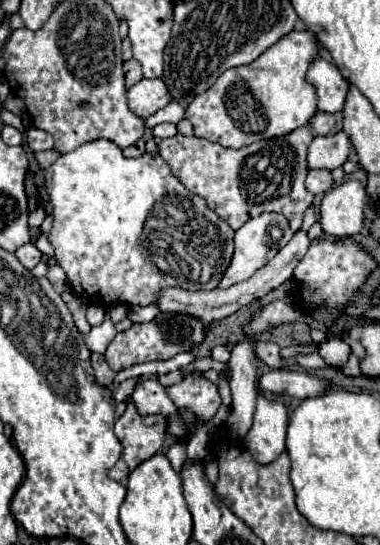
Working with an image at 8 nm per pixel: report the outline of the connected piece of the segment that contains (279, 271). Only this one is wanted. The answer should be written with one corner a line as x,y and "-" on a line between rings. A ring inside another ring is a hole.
297,231
293,235
293,239
265,267
261,267
251,279
247,279
243,283
237,283
237,285
233,285
229,289
213,289
213,291
185,291
185,289
179,289
179,287
167,287
167,289
161,289
157,293
157,307
161,311
167,311
167,313
189,313
189,315
195,315
203,323
221,321
221,319
229,317
231,313
235,313
237,309
245,307
247,303
265,297
269,291
273,291
281,283
289,281
293,277
293,271
295,271
297,263
305,257
309,245
311,245
311,241
309,241
307,233

